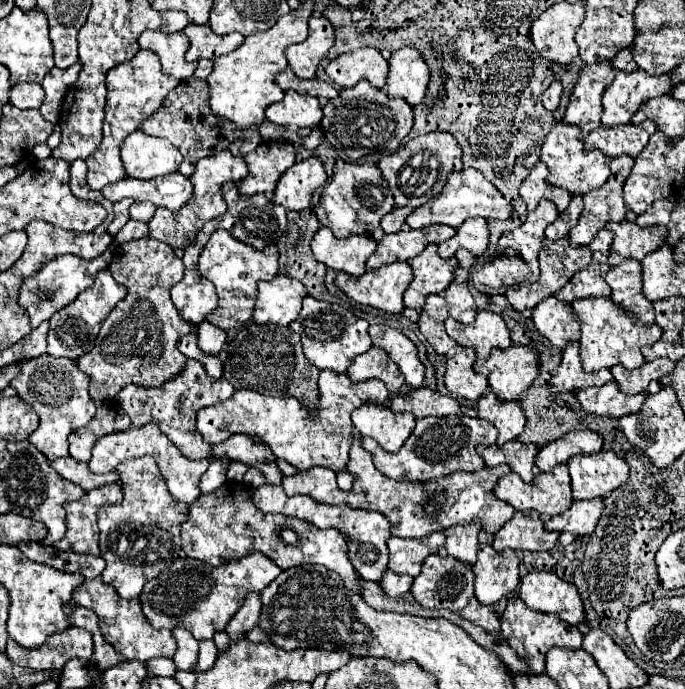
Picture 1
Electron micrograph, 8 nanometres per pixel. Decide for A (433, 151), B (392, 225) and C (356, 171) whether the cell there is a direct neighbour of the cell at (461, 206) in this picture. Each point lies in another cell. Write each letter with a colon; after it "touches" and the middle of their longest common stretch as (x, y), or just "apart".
A: touches (441, 189)
B: touches (407, 217)
C: apart

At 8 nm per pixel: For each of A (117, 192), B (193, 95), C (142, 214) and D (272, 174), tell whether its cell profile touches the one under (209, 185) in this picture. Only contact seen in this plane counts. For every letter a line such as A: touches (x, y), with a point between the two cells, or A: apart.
A: touches (184, 204)
B: touches (218, 152)
C: touches (152, 216)
D: touches (247, 168)

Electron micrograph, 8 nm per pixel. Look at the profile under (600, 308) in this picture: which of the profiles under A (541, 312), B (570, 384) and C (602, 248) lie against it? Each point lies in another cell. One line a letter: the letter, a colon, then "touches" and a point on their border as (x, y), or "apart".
A: touches (575, 319)
B: touches (581, 363)
C: touches (589, 297)

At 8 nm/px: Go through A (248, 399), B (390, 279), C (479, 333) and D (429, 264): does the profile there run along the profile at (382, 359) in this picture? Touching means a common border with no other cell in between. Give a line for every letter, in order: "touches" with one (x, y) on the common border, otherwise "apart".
A: touches (369, 379)
B: apart
C: apart
D: apart

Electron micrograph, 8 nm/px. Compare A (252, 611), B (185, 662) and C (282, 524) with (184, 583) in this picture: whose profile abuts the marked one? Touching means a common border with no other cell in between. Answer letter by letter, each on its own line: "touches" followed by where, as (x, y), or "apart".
A: touches (241, 605)
B: touches (187, 631)
C: touches (233, 560)

